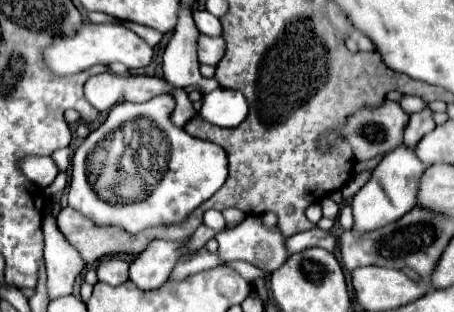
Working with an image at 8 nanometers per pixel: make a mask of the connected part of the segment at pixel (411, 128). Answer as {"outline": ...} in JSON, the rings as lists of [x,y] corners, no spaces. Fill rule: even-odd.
{"outline":[[[424,108],[424,110],[418,112],[418,114],[412,114],[412,116],[410,116],[410,122],[408,122],[406,130],[404,130],[404,146],[406,146],[406,148],[416,148],[416,144],[418,144],[428,132],[434,130],[434,126],[436,126],[436,124],[434,124],[428,108]]]}

